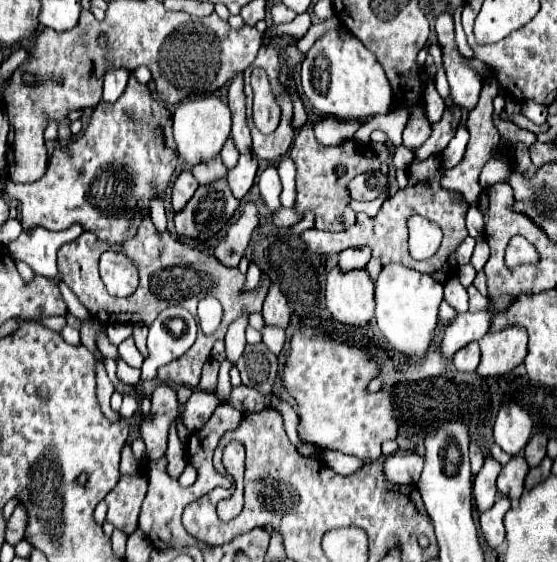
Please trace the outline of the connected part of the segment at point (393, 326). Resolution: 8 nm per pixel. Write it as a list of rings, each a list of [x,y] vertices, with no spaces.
[[[388,264],[376,278],[376,322],[386,340],[406,356],[408,364],[420,364],[430,348],[432,334],[438,324],[440,302],[444,300],[442,284],[428,274],[406,268],[402,264]]]

